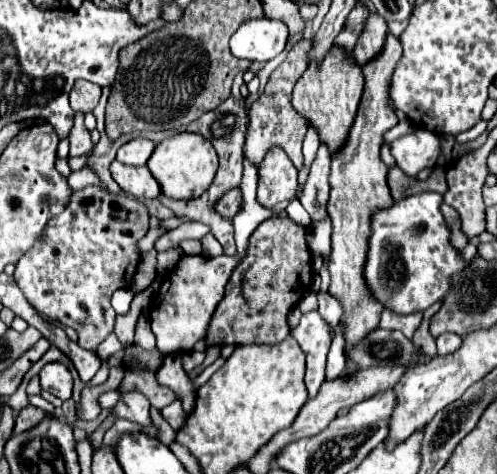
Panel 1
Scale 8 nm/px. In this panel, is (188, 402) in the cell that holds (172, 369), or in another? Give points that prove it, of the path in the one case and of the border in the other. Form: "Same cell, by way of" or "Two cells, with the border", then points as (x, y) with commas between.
Same cell, by way of (183, 384)

